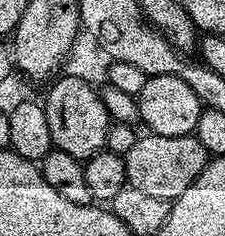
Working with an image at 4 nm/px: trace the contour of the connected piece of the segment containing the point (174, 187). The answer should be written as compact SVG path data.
M143 133L125 154L126 184L144 192L147 196L160 196L160 200L180 197L198 179L206 166L208 155L204 144L189 134L184 136L160 136Z

